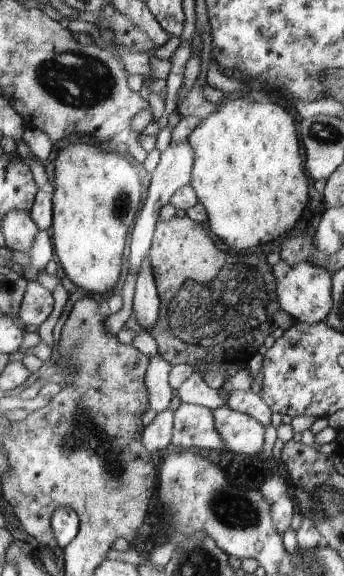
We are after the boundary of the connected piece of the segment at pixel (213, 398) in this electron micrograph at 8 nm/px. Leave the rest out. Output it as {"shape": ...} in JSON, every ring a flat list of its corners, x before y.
{"shape":[[200,372,192,373,177,390,180,401,204,406,212,411,226,403,220,391,213,390,204,382,203,374]]}

